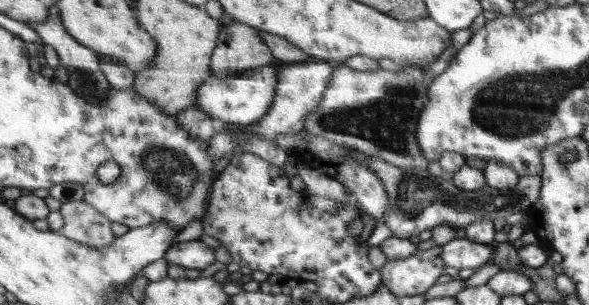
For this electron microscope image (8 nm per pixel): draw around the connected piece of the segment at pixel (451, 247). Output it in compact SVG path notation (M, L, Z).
M466 237L454 238L441 247L441 256L445 264L458 270L481 267L494 252L494 245L476 243Z

